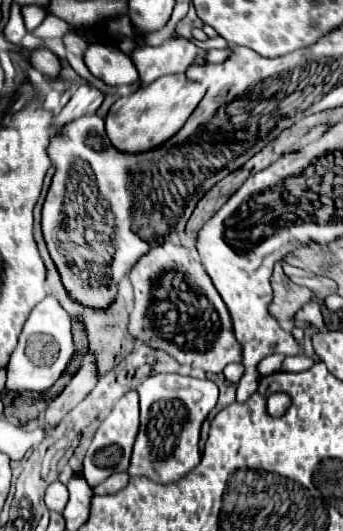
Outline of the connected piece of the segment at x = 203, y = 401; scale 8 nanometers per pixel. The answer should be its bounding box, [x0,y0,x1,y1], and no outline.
[129,374,217,484]

